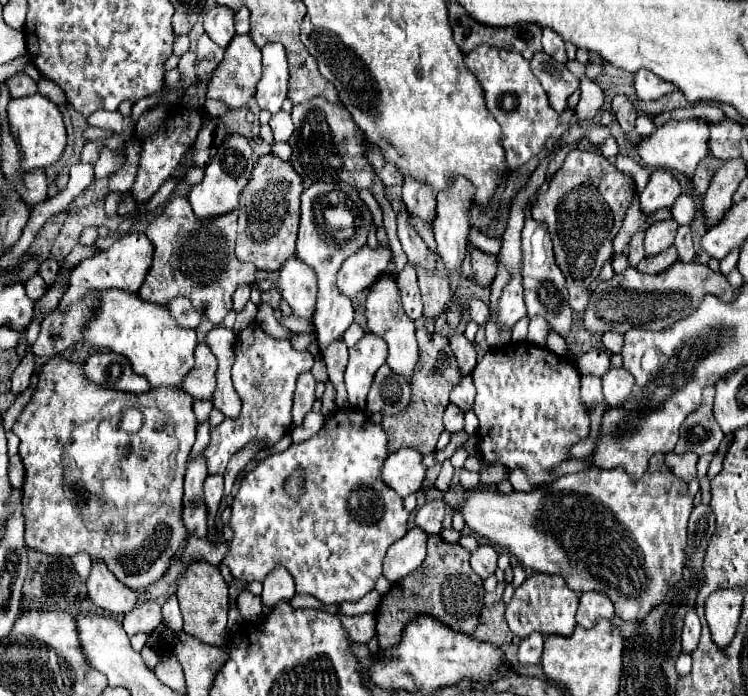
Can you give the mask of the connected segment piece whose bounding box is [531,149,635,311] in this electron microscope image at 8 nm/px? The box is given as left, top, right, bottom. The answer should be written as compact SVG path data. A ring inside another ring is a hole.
M571 149L551 177L549 189L535 197L533 219L547 223L555 261L567 279L569 303L575 311L585 311L591 283L597 279L603 263L613 257L613 239L623 225L633 195L635 183L631 175L617 171L601 153Z

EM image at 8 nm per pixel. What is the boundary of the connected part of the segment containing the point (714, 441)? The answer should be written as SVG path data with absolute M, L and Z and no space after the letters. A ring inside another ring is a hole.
M713 387L705 389L703 403L683 421L681 437L675 445L675 453L713 453L723 439L723 431L713 417Z

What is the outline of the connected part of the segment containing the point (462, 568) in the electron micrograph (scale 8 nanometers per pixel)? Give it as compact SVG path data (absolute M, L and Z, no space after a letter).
M429 535L425 561L405 579L391 585L389 593L383 595L375 619L377 619L377 639L381 649L395 647L401 641L403 627L417 615L431 615L447 627L473 635L479 625L479 613L483 609L483 579L475 575L469 567L469 551L459 543L447 543L439 535Z

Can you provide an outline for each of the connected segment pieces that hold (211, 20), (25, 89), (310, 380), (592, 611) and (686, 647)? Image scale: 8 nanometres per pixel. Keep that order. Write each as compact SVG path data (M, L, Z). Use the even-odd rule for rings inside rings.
M217 5L205 15L205 33L215 41L221 49L225 49L235 35L235 21L233 11L229 7Z
M17 73L7 81L9 81L11 97L29 97L29 95L37 93L37 83L25 73Z
M305 371L297 377L297 387L293 395L293 423L299 425L303 417L311 411L315 401L315 377L311 371Z
M583 593L579 597L579 609L577 609L577 625L585 627L585 629L591 629L601 617L615 617L613 613L613 607L611 607L611 601L607 599L607 595L601 595L601 593Z
M691 609L691 613L685 615L685 625L683 625L683 635L681 635L681 645L685 653L691 653L697 647L699 633L701 633L701 623L695 609Z

